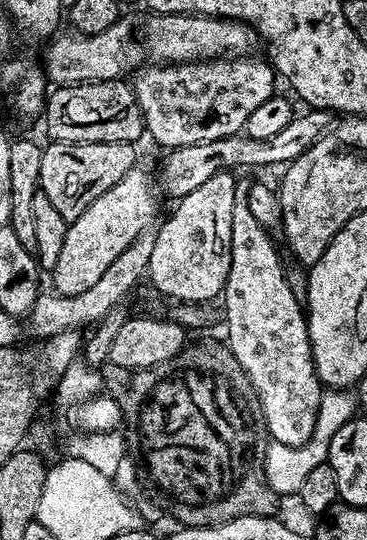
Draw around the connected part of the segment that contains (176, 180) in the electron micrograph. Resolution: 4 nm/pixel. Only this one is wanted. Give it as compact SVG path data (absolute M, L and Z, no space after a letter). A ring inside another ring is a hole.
M306 109L295 114L292 121L288 121L288 125L284 125L284 129L280 129L280 133L276 133L276 137L268 137L267 139L253 139L252 136L245 133L224 137L222 140L205 141L203 144L184 145L183 147L171 150L163 161L162 168L156 171L156 179L160 184L161 190L171 195L174 201L183 199L188 193L192 193L192 189L196 189L199 185L204 185L204 181L208 181L208 177L216 177L216 173L221 171L233 172L234 167L266 167L269 163L282 163L288 165L296 157L300 157L300 153L307 151L321 135L325 135L332 126L332 115L329 111L319 111L317 109Z

